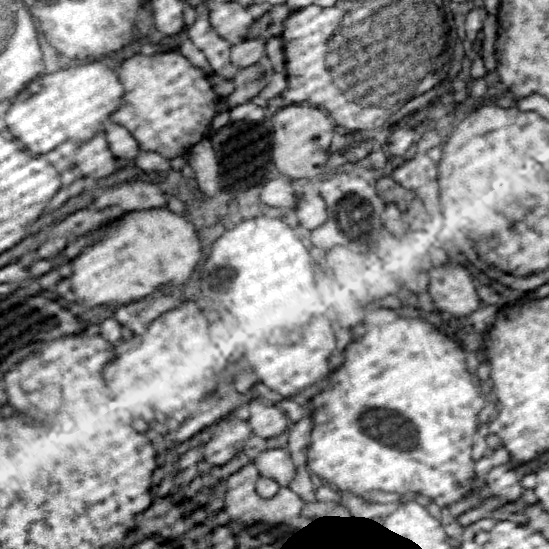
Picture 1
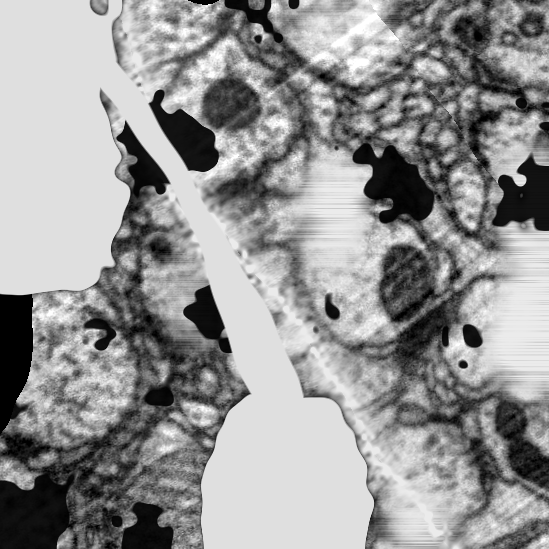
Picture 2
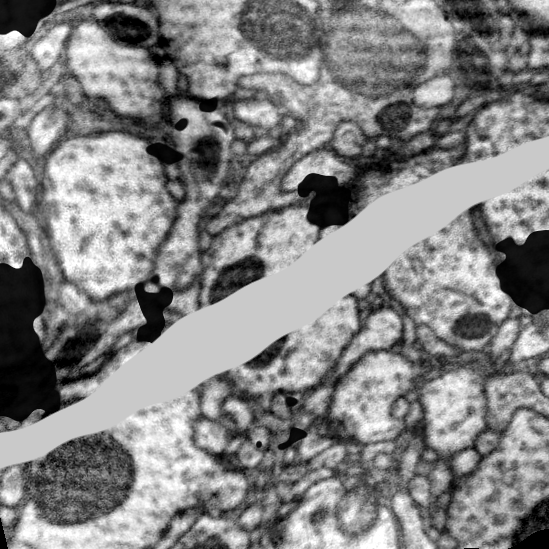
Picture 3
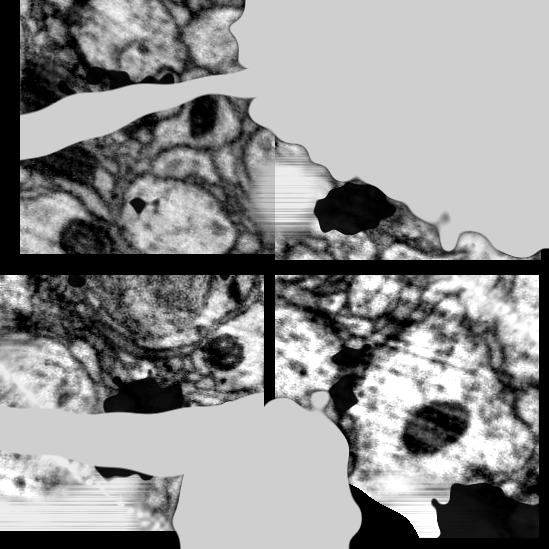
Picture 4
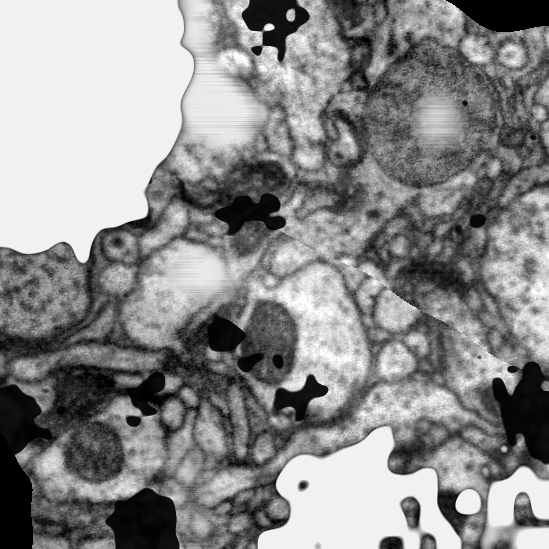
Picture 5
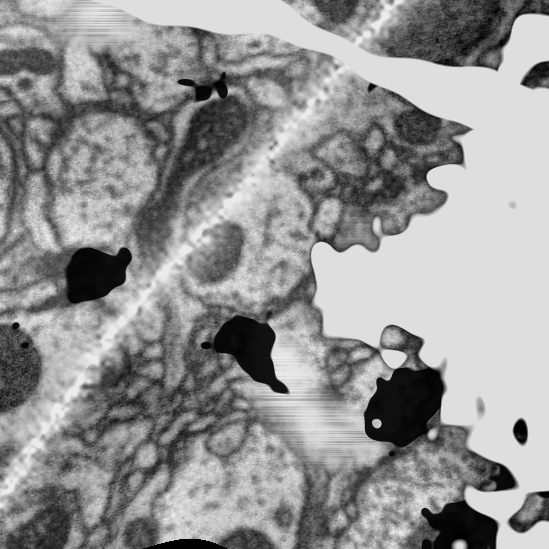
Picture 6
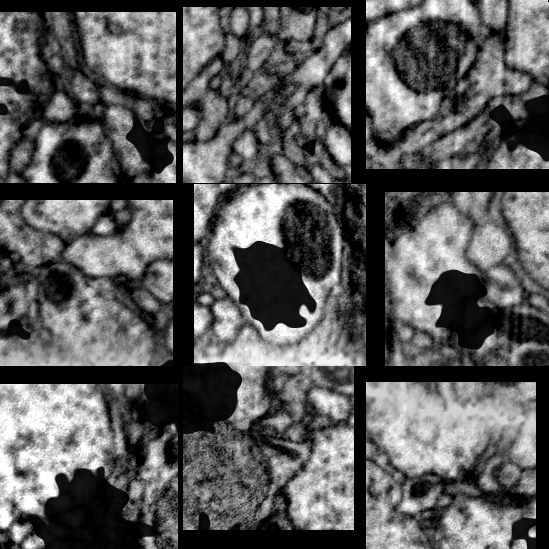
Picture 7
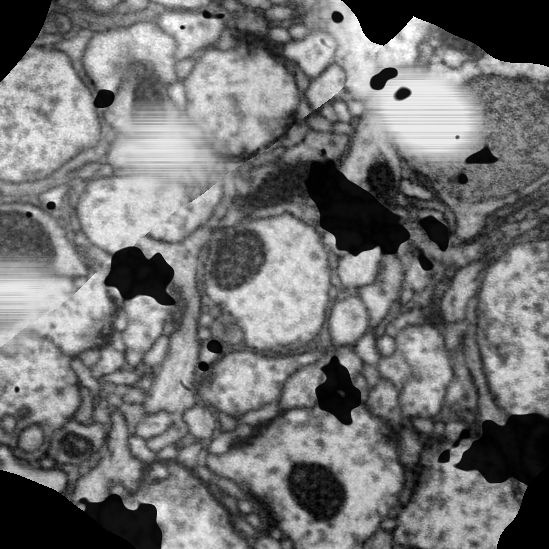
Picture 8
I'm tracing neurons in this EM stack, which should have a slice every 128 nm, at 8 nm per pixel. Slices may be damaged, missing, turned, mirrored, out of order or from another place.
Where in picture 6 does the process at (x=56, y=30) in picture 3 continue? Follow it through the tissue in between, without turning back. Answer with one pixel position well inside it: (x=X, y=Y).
(x=81, y=80)

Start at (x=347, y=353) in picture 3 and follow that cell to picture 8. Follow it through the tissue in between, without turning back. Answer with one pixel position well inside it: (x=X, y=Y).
(x=349, y=320)

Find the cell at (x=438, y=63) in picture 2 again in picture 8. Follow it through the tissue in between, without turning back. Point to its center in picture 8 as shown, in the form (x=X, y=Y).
(x=91, y=492)

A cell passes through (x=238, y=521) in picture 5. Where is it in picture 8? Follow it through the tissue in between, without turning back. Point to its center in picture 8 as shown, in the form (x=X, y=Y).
(x=154, y=424)

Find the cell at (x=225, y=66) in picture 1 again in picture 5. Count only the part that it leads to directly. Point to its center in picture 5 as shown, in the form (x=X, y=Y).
(x=229, y=62)

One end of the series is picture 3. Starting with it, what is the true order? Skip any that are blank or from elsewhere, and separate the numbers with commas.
3, 6, 7, 5, 2, 8, 4, 1

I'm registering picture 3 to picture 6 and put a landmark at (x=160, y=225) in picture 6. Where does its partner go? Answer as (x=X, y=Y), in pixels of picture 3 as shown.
(x=179, y=256)

